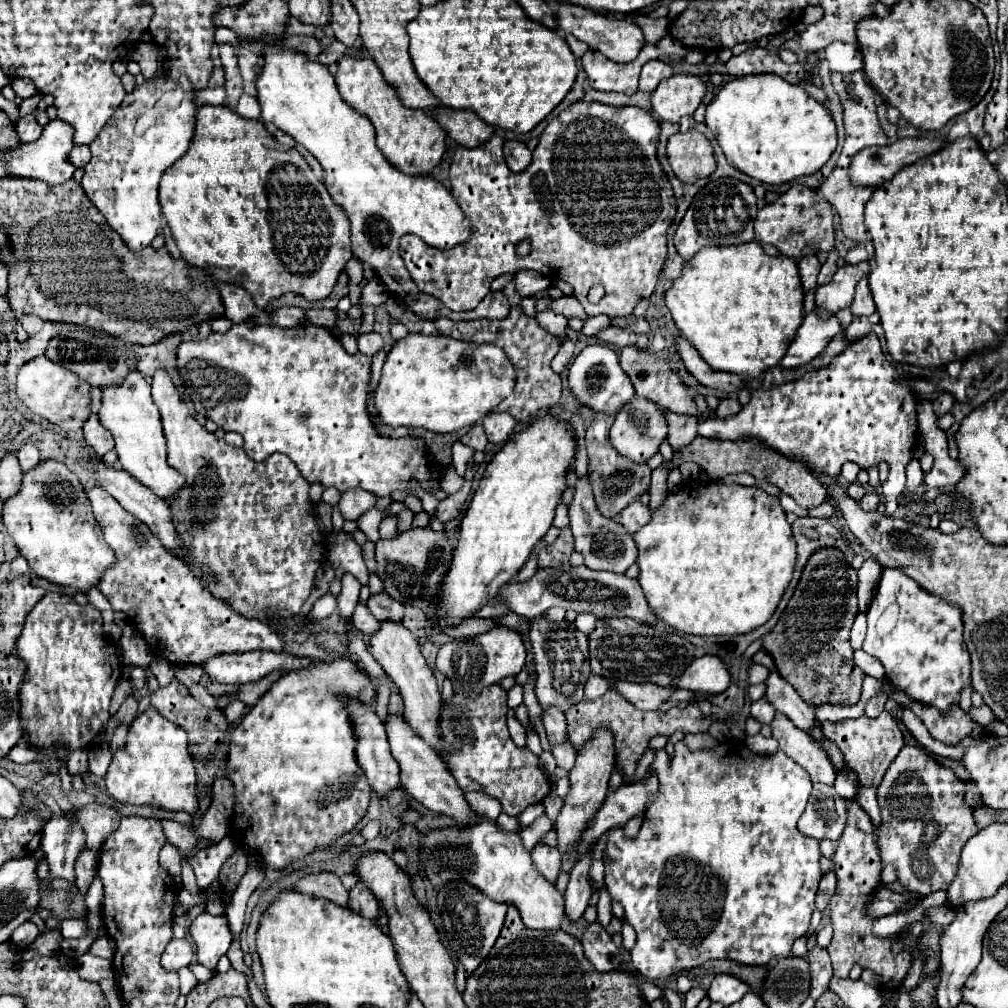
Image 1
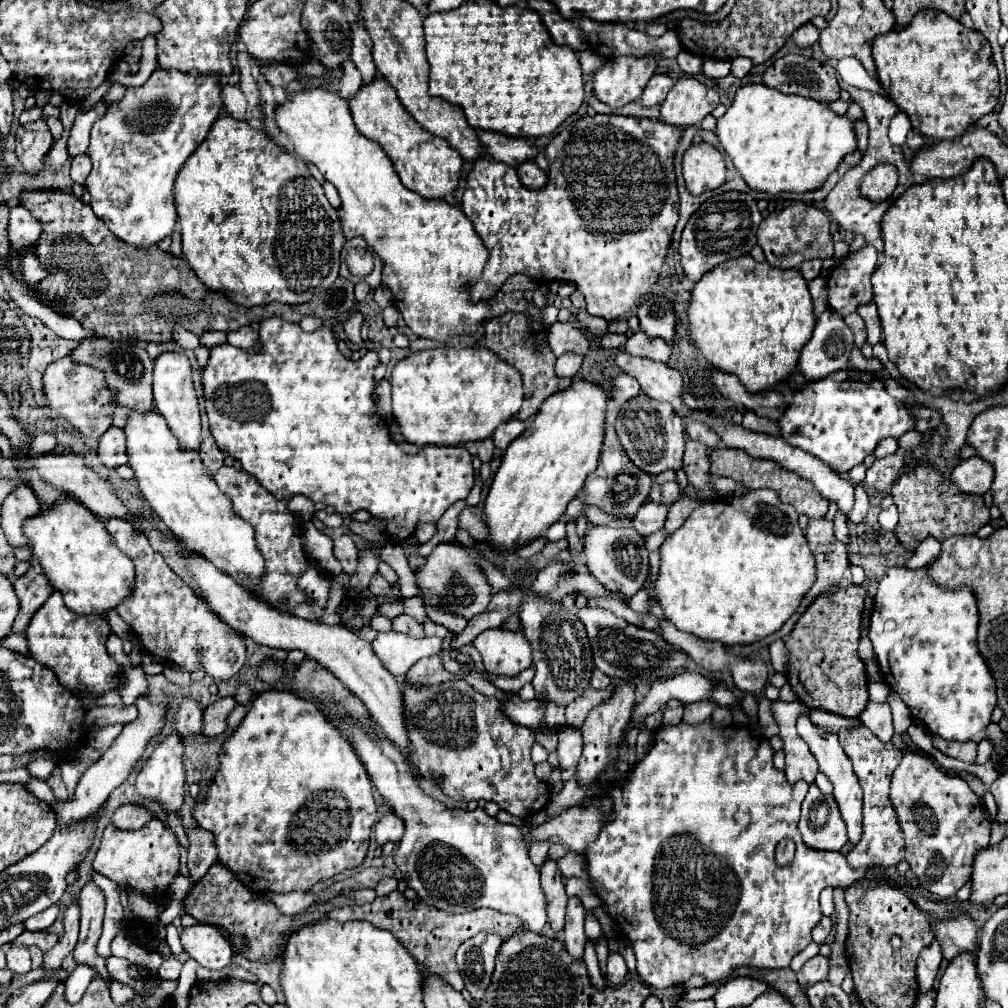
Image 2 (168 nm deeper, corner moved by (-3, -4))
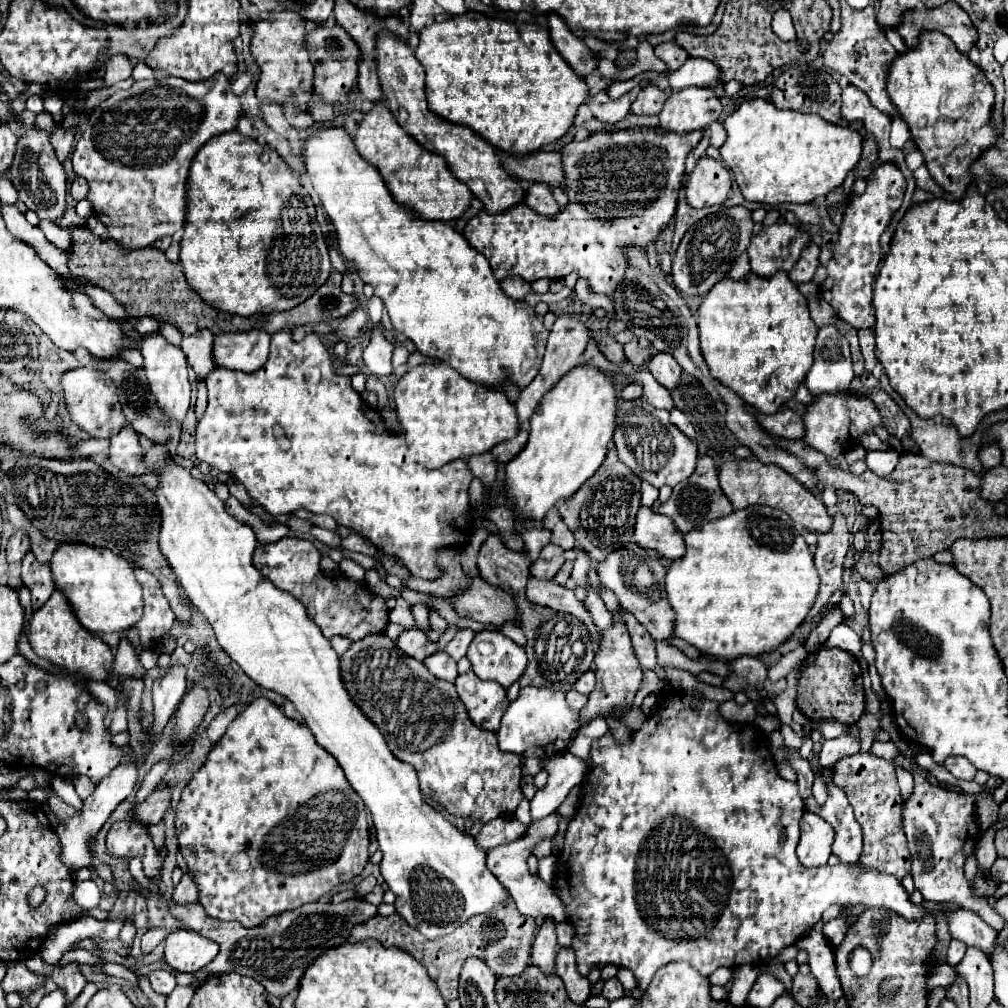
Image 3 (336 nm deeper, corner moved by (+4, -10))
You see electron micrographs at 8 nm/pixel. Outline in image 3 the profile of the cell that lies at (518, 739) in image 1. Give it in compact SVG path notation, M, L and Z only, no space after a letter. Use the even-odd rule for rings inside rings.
M523 758L523 776L535 776L541 772L541 760L537 758Z

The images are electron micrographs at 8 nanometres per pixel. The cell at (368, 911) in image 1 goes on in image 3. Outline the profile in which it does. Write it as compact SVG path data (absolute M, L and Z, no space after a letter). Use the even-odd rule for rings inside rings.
M347 900L341 904L315 902L309 906L301 906L297 910L285 912L277 918L269 918L265 926L251 928L251 930L241 926L239 922L223 922L223 920L211 918L209 914L205 914L199 902L171 904L171 912L187 928L219 944L217 958L209 966L205 966L201 972L193 974L195 980L191 980L191 986L199 984L209 974L239 972L261 982L269 994L283 998L299 988L299 982L307 966L313 964L313 958L319 958L323 950L345 944L351 938L351 928L355 924L361 924L373 918L377 914L377 908L365 900Z

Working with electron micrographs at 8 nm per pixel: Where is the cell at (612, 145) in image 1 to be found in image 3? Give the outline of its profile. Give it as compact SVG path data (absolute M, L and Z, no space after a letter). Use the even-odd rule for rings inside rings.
M633 128L593 134L583 142L573 140L563 148L563 166L565 176L569 178L569 194L581 192L581 202L571 202L567 208L561 208L555 218L535 214L525 204L495 216L491 216L487 210L481 210L465 226L465 238L491 264L495 264L493 270L497 280L503 280L505 276L521 276L525 282L535 282L539 278L565 278L569 272L577 272L589 282L593 292L609 296L613 294L617 282L621 282L621 274L625 272L627 246L645 248L673 218L679 188L685 176L685 160L689 152L699 144L703 134L705 130L677 134L659 128L657 144L657 128Z

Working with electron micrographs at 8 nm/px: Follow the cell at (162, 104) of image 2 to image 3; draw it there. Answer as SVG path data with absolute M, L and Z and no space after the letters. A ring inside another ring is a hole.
M215 74L205 82L187 82L167 76L163 80L141 80L129 90L115 92L89 114L81 130L81 138L73 150L73 170L89 182L87 200L93 204L95 216L107 226L109 236L129 248L145 248L161 236L173 236L185 224L187 178L189 168L203 144L213 136L237 128L241 112L239 96L231 92L229 78Z

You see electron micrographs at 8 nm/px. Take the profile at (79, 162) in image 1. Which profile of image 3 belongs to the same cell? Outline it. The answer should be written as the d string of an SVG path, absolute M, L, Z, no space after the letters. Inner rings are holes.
M75 176L73 184L71 184L71 196L73 196L73 200L75 200L75 202L83 200L83 198L87 196L87 192L89 192L89 184L87 184L83 178Z

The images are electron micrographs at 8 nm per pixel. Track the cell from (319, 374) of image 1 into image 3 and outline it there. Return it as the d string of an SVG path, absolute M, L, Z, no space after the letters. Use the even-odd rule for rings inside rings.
M287 330L273 334L271 354L269 354L269 360L263 368L259 368L255 374L241 374L235 370L215 368L207 378L207 392L209 392L209 406L207 406L203 418L199 420L197 434L195 434L195 448L197 448L195 456L197 456L197 460L205 462L211 468L217 468L225 474L235 476L247 488L249 496L255 502L259 502L269 514L273 514L273 516L293 514L293 510L299 510L299 508L305 508L313 514L329 514L337 520L337 524L343 524L343 526L351 528L353 532L357 532L359 536L371 540L385 554L399 558L413 576L425 578L425 580L435 580L441 576L441 568L437 564L437 550L463 548L465 542L469 540L469 532L471 532L471 526L469 526L469 510L471 510L469 484L473 480L473 474L471 474L467 462L465 460L449 462L449 466L443 466L437 470L425 470L423 466L417 466L409 456L409 446L405 442L405 436L391 436L389 430L385 428L379 412L375 412L371 408L363 408L359 394L351 388L351 378L335 372L331 356L325 350L325 346L321 344L317 334L307 334L301 342L293 342L291 332L287 332Z

